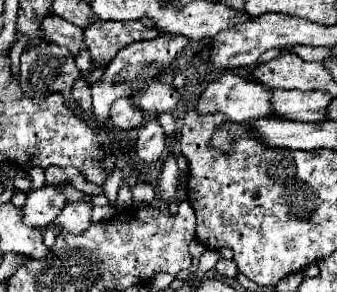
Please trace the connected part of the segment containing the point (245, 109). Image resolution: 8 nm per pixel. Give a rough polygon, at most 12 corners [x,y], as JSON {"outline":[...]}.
{"outline":[[238,74],[206,86],[196,110],[232,122],[268,118],[270,90]]}

